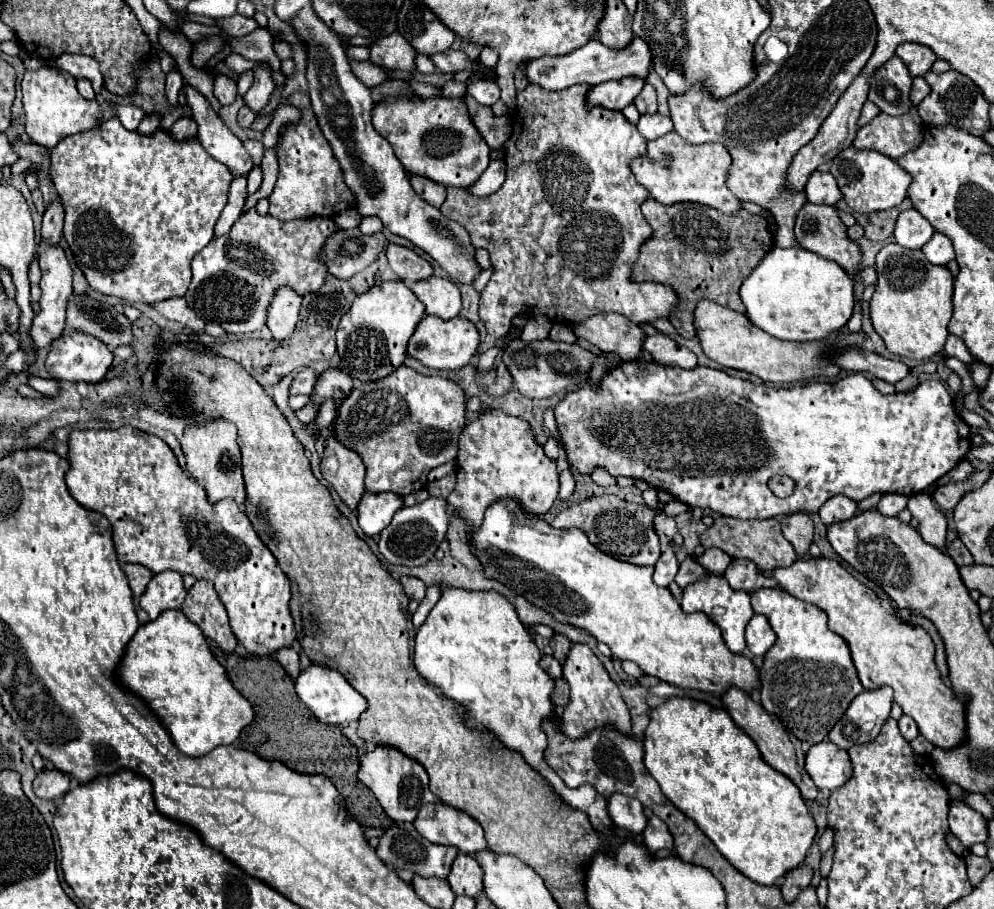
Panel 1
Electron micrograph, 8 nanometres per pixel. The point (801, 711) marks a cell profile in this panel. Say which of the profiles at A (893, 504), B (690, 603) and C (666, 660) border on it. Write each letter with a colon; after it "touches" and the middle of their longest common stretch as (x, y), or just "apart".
A: apart
B: touches (750, 604)
C: touches (757, 677)

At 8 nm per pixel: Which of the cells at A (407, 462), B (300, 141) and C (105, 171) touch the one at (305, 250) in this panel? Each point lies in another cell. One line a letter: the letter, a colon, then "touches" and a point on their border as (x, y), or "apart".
A: apart
B: touches (299, 217)
C: touches (191, 269)

